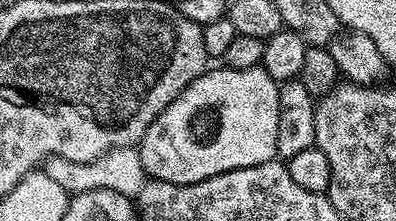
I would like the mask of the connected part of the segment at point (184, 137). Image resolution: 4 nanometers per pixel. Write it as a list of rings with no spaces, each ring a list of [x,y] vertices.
[[[226,65],[220,68],[220,71],[208,69],[195,78],[149,125],[137,150],[141,165],[151,179],[173,185],[189,185],[212,179],[221,173],[270,163],[276,158],[280,84],[269,77],[262,66],[240,71]]]

